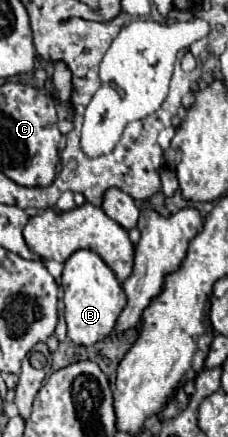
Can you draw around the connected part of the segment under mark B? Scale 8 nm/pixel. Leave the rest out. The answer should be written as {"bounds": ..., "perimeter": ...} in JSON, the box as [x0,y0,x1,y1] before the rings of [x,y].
{"bounds":[62,250,128,346],"perimeter":[[[78,250],[64,262],[62,290],[64,290],[64,306],[66,306],[64,316],[68,324],[68,338],[80,346],[90,346],[104,340],[114,330],[120,312],[128,302],[114,272],[102,262],[98,254],[90,250]]]}

